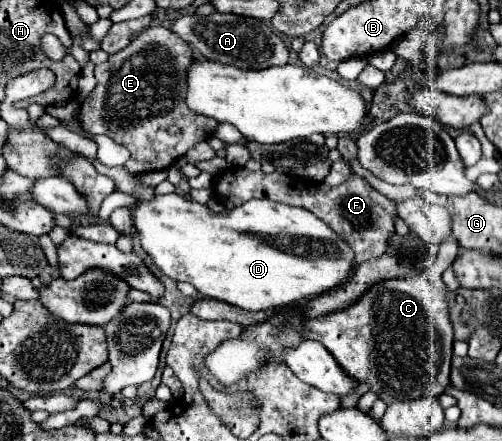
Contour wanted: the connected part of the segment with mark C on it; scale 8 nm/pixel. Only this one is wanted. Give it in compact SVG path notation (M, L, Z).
M445 241L439 247L437 263L425 273L377 283L353 307L307 321L301 335L323 343L343 371L359 385L367 383L387 405L397 399L439 397L449 383L453 357L453 327L449 323L447 289L441 273L455 261L457 253L457 241Z

